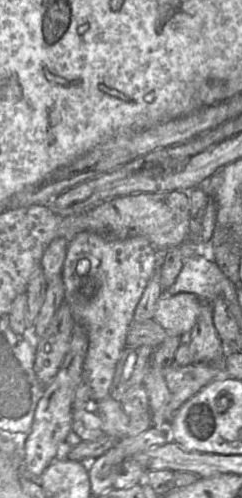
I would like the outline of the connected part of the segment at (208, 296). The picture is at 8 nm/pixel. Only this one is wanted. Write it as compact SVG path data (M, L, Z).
M193 255L184 260L183 268L175 282L164 292L164 295L191 293L204 303L212 305L222 297L225 275L212 259Z

